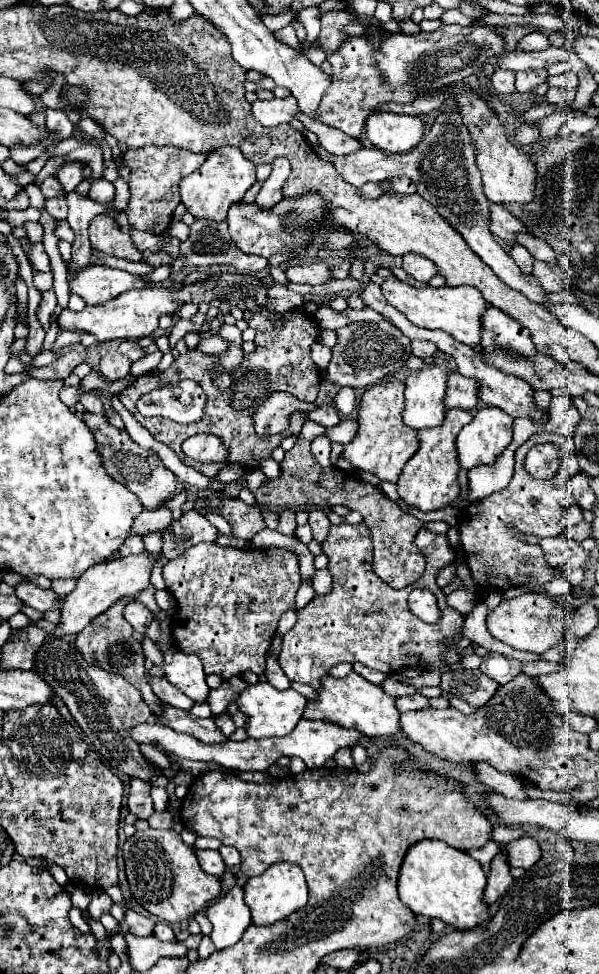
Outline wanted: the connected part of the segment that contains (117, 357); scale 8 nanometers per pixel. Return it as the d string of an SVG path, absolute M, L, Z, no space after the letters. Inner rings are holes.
M109 350L103 358L101 358L101 374L107 378L107 382L113 382L113 380L121 380L129 374L129 368L131 368L131 362L119 354L117 350Z

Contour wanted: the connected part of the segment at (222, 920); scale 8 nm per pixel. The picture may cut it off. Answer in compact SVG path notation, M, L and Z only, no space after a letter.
M233 886L219 902L211 902L205 914L213 924L211 940L217 950L237 944L251 924L251 914L247 904L243 902L241 886Z

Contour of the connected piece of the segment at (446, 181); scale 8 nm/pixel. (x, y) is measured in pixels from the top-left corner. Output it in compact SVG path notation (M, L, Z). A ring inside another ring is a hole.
M443 112L435 118L435 124L431 126L431 132L423 136L419 146L415 146L407 154L385 154L377 148L361 148L359 152L351 156L335 156L335 168L343 176L345 182L353 186L361 186L365 182L381 182L385 178L393 176L407 176L415 182L417 194L423 196L427 202L439 210L439 216L445 218L445 222L455 228L465 242L471 246L471 250L491 266L491 270L499 276L501 282L507 286L521 290L529 300L547 304L543 288L539 286L537 278L533 274L523 274L513 258L503 250L503 246L495 240L495 236L489 230L491 214L489 214L489 200L483 192L481 184L481 172L475 164L475 154L471 146L471 138L467 128L463 126L463 120L457 112Z

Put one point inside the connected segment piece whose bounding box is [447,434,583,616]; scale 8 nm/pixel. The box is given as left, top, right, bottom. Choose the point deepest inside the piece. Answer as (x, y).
(495, 557)

